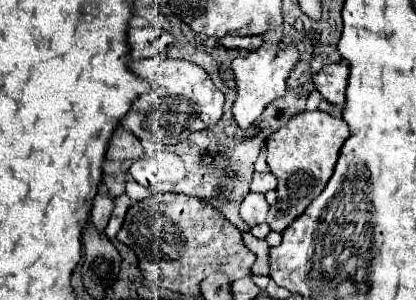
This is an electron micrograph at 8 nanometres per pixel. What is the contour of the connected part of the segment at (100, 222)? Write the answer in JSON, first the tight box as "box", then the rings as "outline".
{"box":[90,191,114,229],"outline":[[[102,191],[94,197],[90,221],[96,225],[96,229],[104,229],[108,225],[112,209],[114,209],[114,197],[110,197],[106,191]]]}

